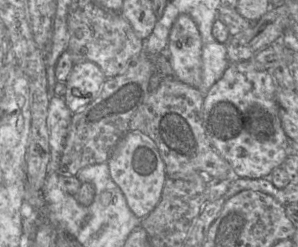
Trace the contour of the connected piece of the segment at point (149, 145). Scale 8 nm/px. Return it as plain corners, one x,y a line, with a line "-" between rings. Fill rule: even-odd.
127,132
107,161
110,176
126,198
136,217
146,217
158,204
167,178
162,157
153,141
136,132

